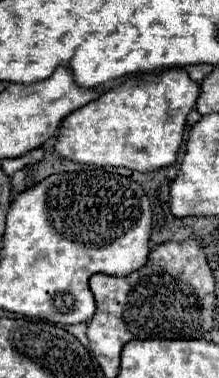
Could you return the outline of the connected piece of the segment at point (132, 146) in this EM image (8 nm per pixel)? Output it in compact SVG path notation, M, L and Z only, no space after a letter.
M182 68L150 72L140 80L128 80L78 108L60 124L56 154L96 167L124 166L138 172L166 168L176 162L186 116L194 110L198 96L200 84Z

